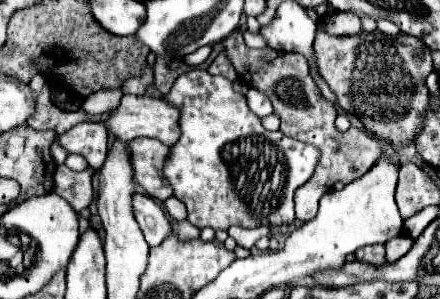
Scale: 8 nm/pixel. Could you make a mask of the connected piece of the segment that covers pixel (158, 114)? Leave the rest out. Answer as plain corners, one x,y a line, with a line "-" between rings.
123,95
119,107
101,123
113,133
115,139
125,143
137,137
153,137
171,147
179,139
179,111
163,99
153,99
149,95

